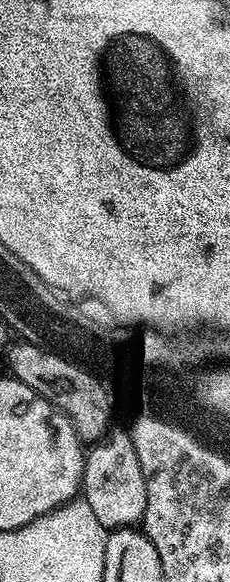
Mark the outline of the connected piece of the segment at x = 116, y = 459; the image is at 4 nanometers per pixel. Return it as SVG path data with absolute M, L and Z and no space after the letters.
M116 430L112 435L101 437L85 453L82 501L90 504L98 524L111 532L135 527L143 523L146 512L146 484L138 456L134 452L131 433Z

